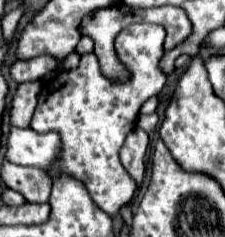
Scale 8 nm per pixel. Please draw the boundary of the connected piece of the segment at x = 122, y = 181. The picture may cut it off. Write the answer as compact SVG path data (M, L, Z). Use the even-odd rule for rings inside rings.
M134 24L116 36L116 56L130 72L130 78L120 84L102 74L96 54L84 54L76 70L64 70L44 82L30 124L30 128L36 132L60 132L60 168L74 178L80 178L86 184L92 200L110 216L118 214L120 208L128 204L136 192L136 182L124 170L118 152L128 132L136 128L140 106L148 98L160 94L164 88L166 76L158 68L158 62L164 54L164 36L166 32L160 24Z

